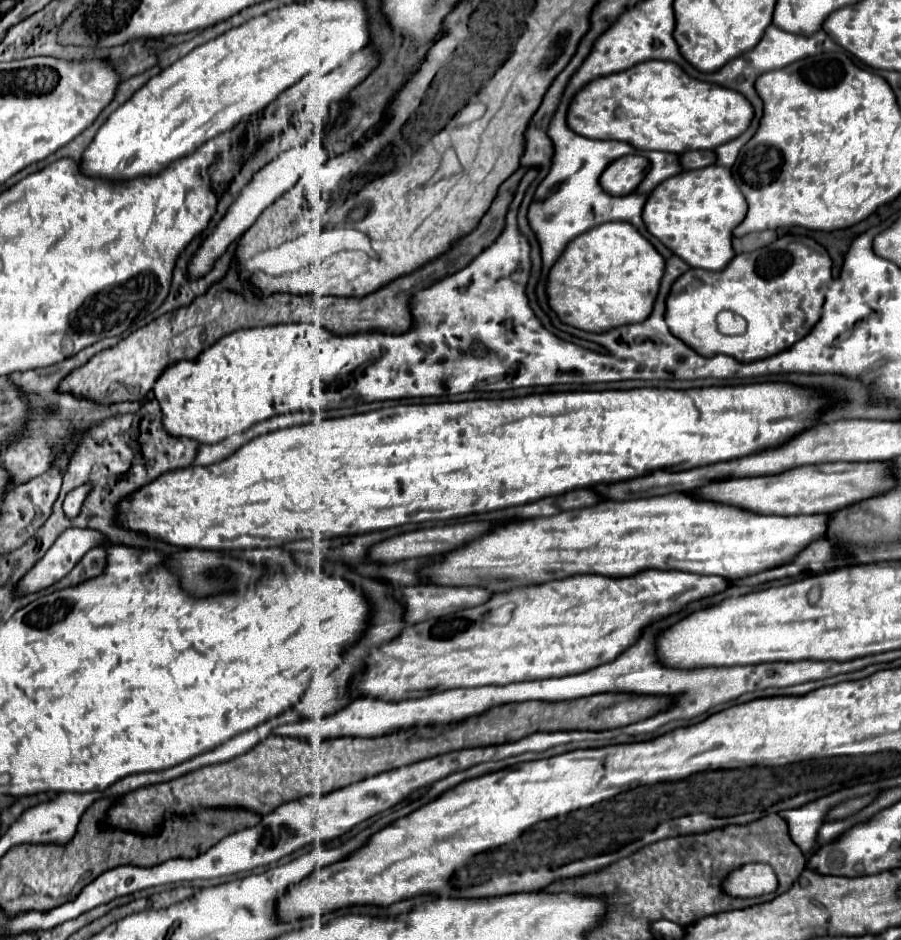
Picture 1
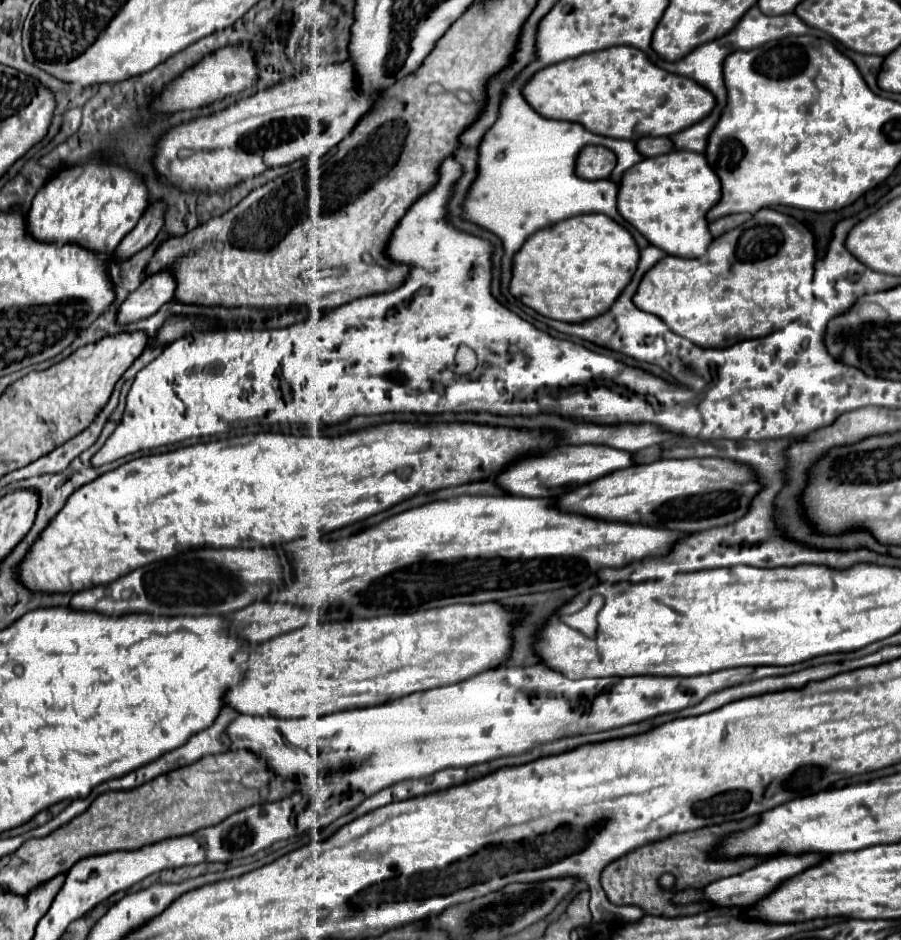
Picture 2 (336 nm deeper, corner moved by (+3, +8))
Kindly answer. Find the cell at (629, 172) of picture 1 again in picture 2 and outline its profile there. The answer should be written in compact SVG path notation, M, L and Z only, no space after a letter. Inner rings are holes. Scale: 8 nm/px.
M600 145L584 147L576 157L576 175L582 179L608 179L616 167L616 155Z

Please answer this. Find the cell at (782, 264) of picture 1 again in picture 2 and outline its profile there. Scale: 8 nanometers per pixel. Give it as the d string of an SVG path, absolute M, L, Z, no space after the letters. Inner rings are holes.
M760 209L750 221L716 237L702 257L662 257L642 277L634 295L634 305L640 311L658 315L668 327L672 327L672 331L700 347L730 347L732 343L740 343L742 339L756 339L780 331L812 307L814 261L814 237L808 229L796 223L796 219L774 209Z

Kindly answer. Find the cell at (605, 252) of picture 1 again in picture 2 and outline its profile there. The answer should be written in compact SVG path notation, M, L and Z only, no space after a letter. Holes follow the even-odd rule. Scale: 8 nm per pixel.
M578 215L564 219L562 223L554 223L552 227L536 231L512 257L512 281L510 281L510 293L520 299L526 307L532 307L544 317L566 321L566 323L578 323L590 317L600 315L604 309L608 309L620 291L628 285L632 279L636 265L638 265L638 247L632 239L632 235L614 223L606 215ZM548 283L568 283L568 291L560 293L560 301L550 305L550 293Z

